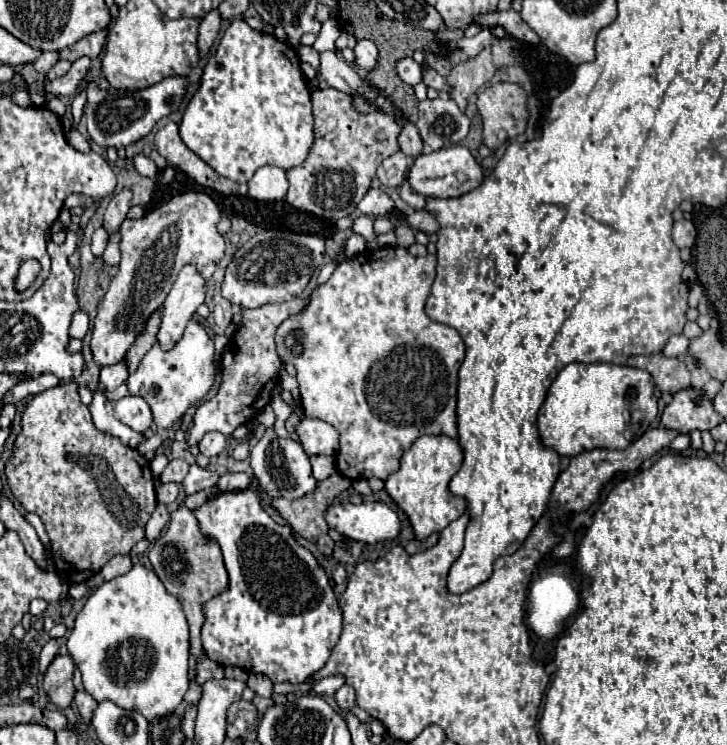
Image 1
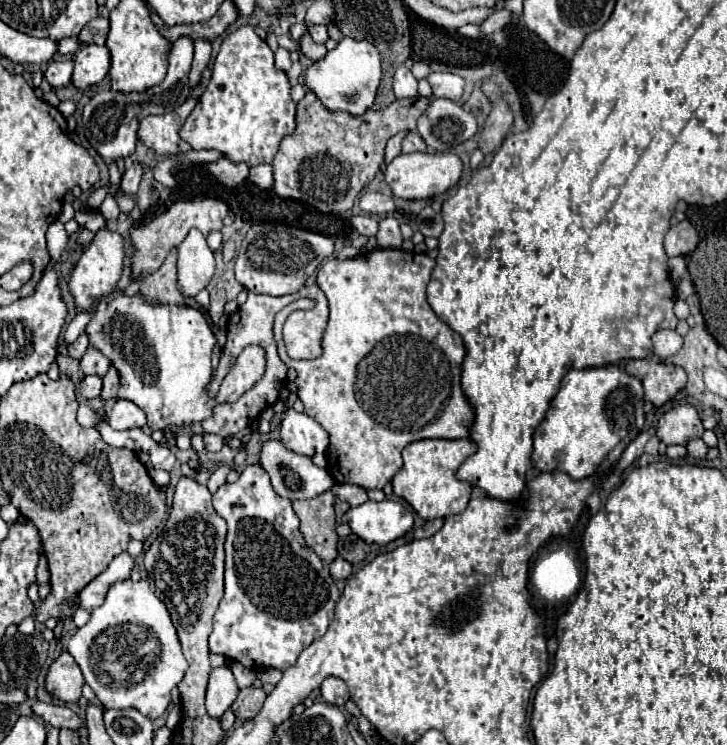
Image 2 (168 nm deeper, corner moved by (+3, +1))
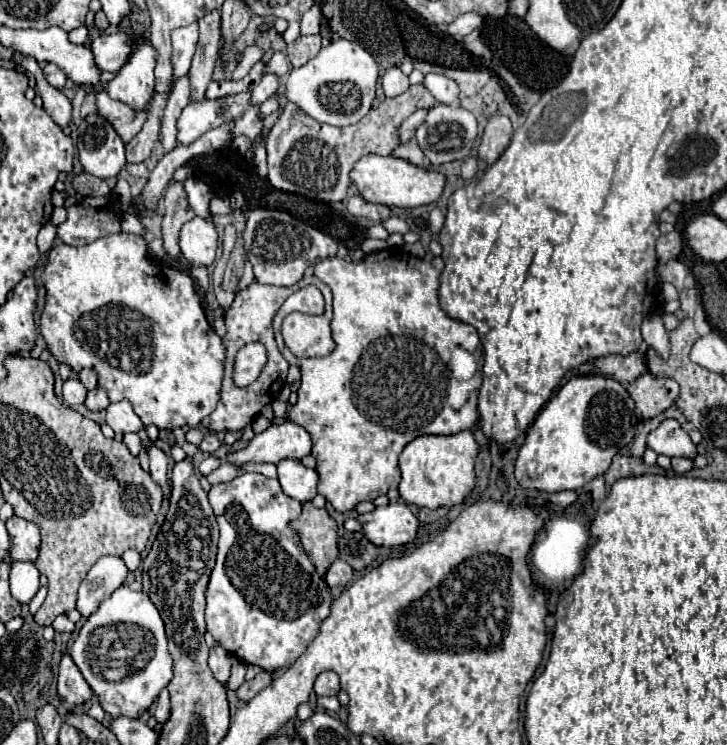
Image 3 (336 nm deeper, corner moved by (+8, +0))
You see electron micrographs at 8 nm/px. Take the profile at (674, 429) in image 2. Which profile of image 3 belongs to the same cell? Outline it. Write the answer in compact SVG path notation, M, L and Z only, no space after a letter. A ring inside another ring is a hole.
M665 420L659 424L655 432L649 434L647 446L655 450L657 454L665 454L669 458L683 456L683 458L695 458L697 450L695 444L691 442L689 434L681 430L677 420Z

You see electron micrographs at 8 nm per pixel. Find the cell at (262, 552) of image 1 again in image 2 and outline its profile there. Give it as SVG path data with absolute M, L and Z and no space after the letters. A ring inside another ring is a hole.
M250 465L246 467L242 473L240 473L240 479L236 483L226 483L222 485L216 493L214 493L214 509L220 517L226 519L228 523L228 537L226 537L226 593L216 609L216 615L214 615L214 629L210 633L210 653L218 653L218 655L224 655L226 659L230 661L238 661L242 663L246 669L252 669L252 671L258 671L258 669L268 669L268 667L274 667L274 669L280 669L280 671L286 671L288 667L292 667L298 659L298 655L318 637L322 637L334 617L334 607L338 603L338 597L340 597L340 591L338 587L334 585L334 579L330 577L328 573L328 567L318 559L318 555L306 545L300 529L298 529L298 517L292 509L292 501L290 499L284 499L280 495L274 493L272 485L270 485L270 477L268 473L260 467L260 465Z

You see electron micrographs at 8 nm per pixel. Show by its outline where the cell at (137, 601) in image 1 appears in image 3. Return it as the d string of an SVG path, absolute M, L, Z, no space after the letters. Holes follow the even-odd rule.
M117 588L79 630L71 658L111 718L139 718L173 678L165 624L145 592Z

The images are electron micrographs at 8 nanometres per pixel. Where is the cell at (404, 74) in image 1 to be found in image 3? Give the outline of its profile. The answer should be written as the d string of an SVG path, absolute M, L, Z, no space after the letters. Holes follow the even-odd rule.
M391 68L385 72L385 76L383 76L385 96L397 96L397 94L405 92L407 88L409 88L409 78L399 68Z

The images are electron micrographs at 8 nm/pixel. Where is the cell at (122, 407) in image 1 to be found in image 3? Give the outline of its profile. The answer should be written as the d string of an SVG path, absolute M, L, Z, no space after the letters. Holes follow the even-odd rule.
M127 400L109 404L107 408L107 424L115 430L115 434L127 434L127 432L139 432L143 430L143 422L133 412L133 406Z

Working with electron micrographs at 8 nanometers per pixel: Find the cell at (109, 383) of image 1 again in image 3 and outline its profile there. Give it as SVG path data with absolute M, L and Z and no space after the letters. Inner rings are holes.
M69 378L63 384L63 400L67 404L83 404L85 396L87 396L87 390L85 390L85 386L77 378Z

